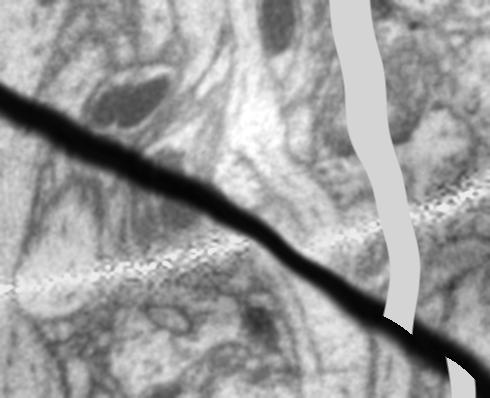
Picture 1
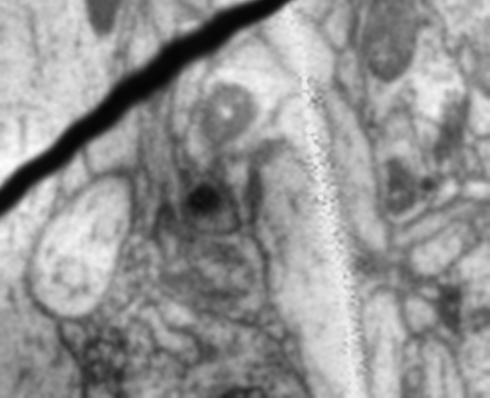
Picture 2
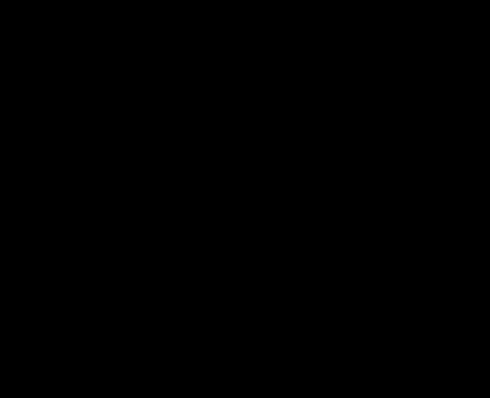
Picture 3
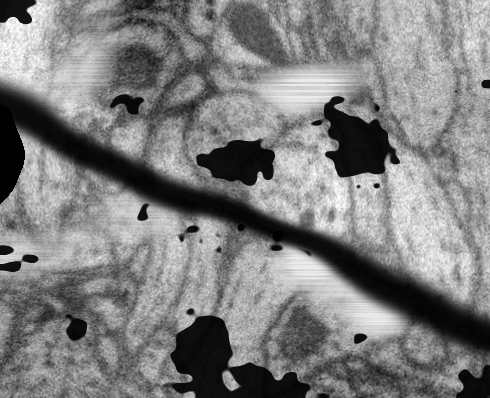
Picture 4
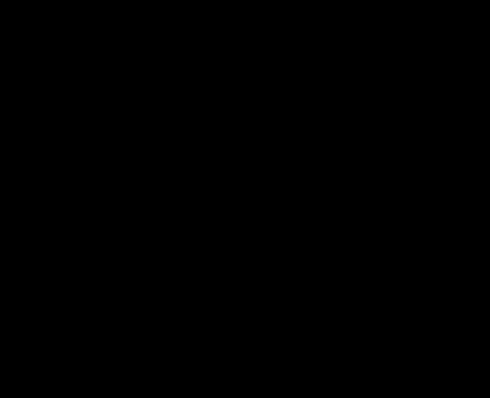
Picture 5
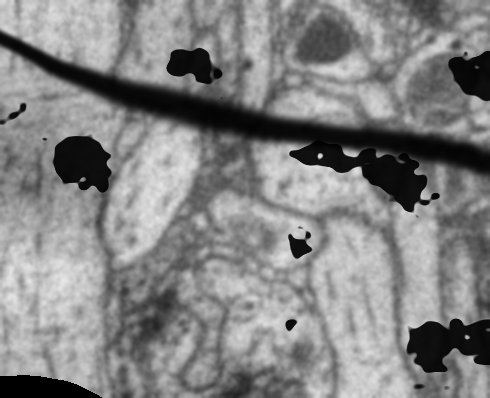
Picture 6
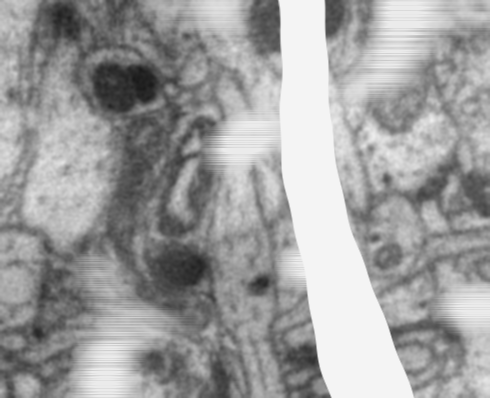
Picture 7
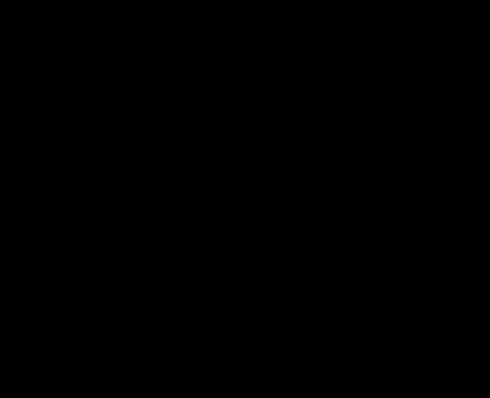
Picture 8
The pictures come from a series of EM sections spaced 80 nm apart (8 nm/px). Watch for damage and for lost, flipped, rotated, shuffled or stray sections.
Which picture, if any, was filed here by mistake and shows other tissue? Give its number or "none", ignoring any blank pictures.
none

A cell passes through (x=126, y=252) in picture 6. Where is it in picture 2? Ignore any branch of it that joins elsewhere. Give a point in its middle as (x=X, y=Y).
(x=80, y=249)

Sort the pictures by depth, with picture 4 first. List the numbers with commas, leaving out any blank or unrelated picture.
4, 6, 2, 1, 7

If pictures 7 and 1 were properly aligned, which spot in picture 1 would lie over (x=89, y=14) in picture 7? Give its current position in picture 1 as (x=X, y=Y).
(x=124, y=34)

